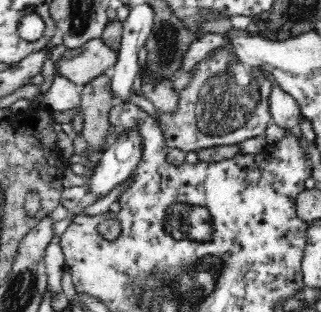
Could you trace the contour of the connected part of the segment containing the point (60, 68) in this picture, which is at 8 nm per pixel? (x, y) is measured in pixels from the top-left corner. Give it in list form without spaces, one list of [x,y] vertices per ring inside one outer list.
[[[94,38],[79,48],[67,49],[53,65],[56,75],[85,85],[99,74],[110,72],[117,59],[116,48],[107,46],[101,38]]]

